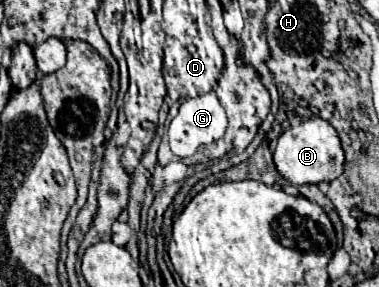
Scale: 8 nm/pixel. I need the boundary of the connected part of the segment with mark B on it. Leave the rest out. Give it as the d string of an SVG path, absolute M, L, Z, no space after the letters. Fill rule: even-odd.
M308 118L298 126L284 130L274 150L274 164L278 172L292 184L318 184L332 182L344 170L344 150L340 146L338 132L328 120Z

